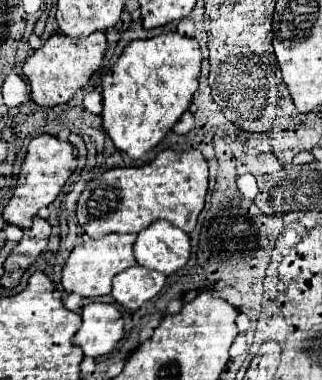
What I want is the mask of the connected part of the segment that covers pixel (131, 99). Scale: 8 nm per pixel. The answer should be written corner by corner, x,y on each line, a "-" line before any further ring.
166,32
148,40
134,40
122,50
102,80
102,124
120,152
126,152
130,158
142,158
172,130
178,118
188,110
198,88
200,62
202,52
198,48
198,42
194,38
180,36
178,32

